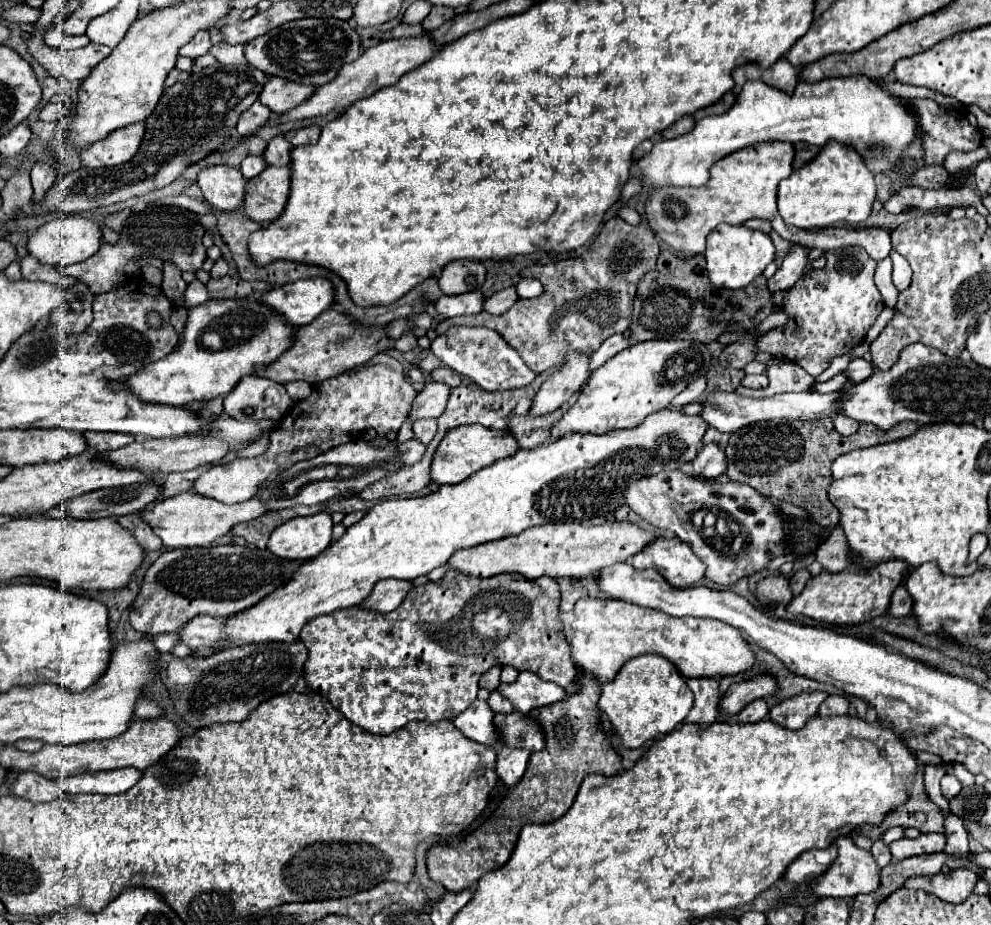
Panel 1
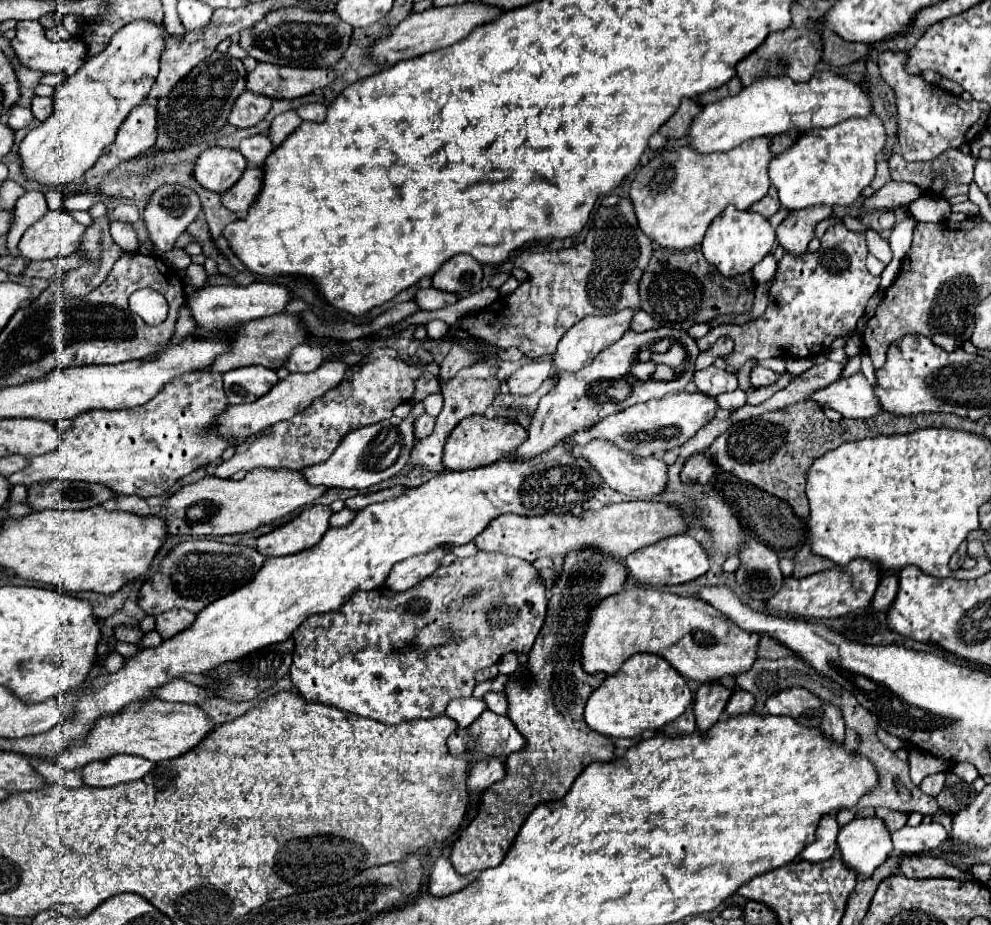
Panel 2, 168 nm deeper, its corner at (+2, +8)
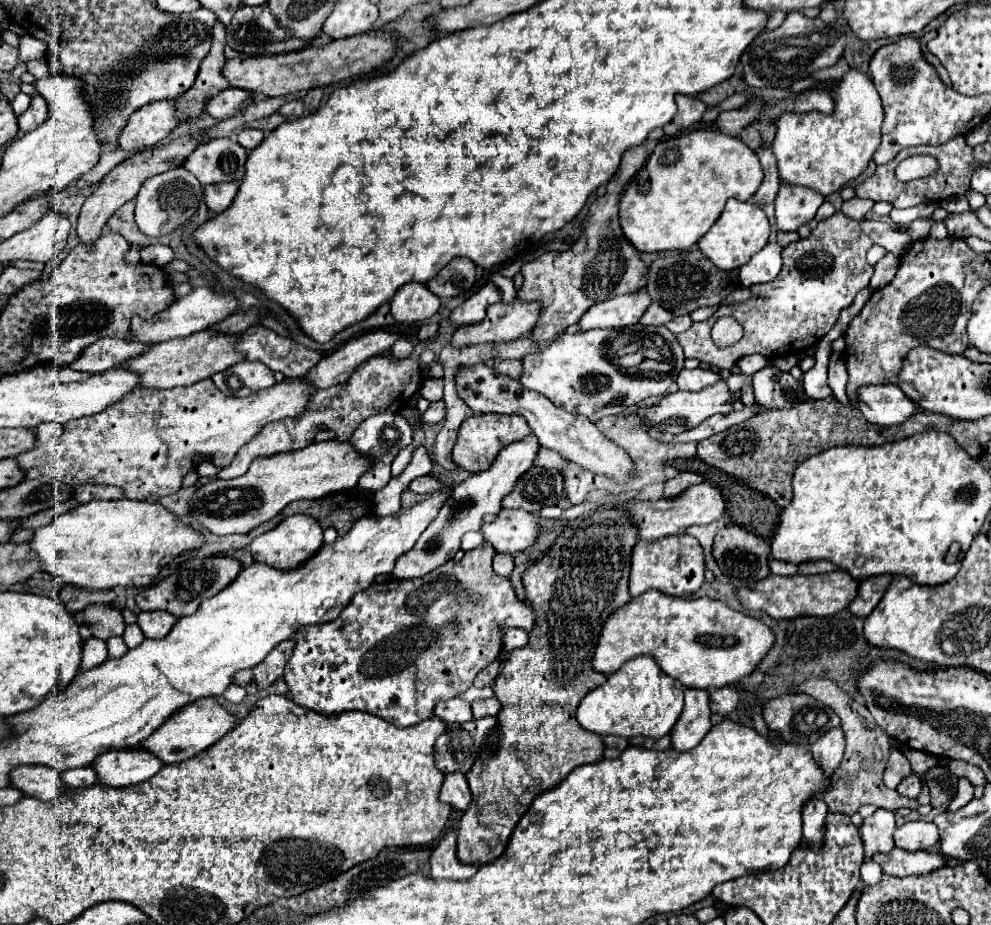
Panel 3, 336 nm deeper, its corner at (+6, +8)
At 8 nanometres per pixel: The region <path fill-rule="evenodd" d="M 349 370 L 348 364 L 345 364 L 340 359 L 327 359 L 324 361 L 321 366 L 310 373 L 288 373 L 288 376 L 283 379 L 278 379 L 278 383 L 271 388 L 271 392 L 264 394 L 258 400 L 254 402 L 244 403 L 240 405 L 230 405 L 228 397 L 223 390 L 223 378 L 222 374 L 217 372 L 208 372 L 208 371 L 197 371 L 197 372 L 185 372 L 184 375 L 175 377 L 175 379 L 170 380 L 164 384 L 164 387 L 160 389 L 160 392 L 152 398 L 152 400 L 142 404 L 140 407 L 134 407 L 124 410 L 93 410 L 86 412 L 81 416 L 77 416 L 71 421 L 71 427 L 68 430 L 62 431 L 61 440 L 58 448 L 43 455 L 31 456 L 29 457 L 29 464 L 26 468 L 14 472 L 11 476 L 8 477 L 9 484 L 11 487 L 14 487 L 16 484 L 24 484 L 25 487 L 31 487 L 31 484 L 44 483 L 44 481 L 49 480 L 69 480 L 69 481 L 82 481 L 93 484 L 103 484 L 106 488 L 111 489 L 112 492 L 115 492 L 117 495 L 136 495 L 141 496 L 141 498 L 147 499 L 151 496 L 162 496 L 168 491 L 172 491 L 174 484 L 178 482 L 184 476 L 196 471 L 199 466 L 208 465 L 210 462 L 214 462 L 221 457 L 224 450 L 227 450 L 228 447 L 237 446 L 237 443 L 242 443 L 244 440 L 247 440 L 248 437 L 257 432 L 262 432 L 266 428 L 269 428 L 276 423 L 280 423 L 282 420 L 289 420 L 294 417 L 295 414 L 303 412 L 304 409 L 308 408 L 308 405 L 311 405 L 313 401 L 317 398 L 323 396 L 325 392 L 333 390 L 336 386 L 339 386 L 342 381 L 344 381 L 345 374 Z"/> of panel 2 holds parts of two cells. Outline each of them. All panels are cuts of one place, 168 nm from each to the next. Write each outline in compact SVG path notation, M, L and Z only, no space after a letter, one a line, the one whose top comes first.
M327 359L321 366L310 373L288 373L283 379L271 388L271 392L264 394L254 402L240 405L230 405L226 412L218 418L217 432L225 437L232 437L237 443L242 443L248 437L257 432L262 432L282 420L289 420L295 414L303 412L313 401L323 396L325 392L333 390L344 381L345 374L349 370L348 364L340 359Z
M197 371L197 372L185 372L184 375L175 377L175 379L170 380L164 384L164 387L160 389L160 392L152 398L152 400L142 404L140 407L134 407L124 410L93 410L86 412L81 416L77 416L71 421L71 427L68 430L62 431L61 440L58 448L43 455L31 456L29 457L29 464L26 468L14 472L8 477L9 484L14 487L16 484L24 484L25 487L31 487L31 484L44 483L44 481L49 480L69 480L69 481L82 481L93 484L103 484L106 488L111 489L117 495L136 495L141 496L141 498L147 499L151 496L162 496L168 491L172 491L174 484L178 482L184 476L196 471L199 466L208 465L210 462L214 462L221 457L224 450L228 447L237 446L237 440L232 437L225 437L217 432L217 421L223 412L228 410L230 406L228 397L223 390L223 378L222 374L217 372L208 371Z

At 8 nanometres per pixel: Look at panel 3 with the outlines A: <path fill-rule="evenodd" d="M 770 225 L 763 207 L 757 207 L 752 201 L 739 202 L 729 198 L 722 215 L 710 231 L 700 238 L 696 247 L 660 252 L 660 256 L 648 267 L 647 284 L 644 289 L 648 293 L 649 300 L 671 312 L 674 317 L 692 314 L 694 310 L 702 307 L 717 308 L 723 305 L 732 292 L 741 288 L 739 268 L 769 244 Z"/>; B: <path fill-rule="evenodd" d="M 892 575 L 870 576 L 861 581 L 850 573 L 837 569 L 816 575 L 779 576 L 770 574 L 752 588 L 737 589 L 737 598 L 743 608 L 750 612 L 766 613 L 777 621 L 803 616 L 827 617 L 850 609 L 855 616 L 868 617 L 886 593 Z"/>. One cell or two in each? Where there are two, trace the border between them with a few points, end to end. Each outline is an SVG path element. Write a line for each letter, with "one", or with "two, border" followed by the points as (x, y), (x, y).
A: two, border (695, 247), (721, 269), (737, 270)
B: two, border (861, 581), (857, 594), (848, 604), (849, 608)

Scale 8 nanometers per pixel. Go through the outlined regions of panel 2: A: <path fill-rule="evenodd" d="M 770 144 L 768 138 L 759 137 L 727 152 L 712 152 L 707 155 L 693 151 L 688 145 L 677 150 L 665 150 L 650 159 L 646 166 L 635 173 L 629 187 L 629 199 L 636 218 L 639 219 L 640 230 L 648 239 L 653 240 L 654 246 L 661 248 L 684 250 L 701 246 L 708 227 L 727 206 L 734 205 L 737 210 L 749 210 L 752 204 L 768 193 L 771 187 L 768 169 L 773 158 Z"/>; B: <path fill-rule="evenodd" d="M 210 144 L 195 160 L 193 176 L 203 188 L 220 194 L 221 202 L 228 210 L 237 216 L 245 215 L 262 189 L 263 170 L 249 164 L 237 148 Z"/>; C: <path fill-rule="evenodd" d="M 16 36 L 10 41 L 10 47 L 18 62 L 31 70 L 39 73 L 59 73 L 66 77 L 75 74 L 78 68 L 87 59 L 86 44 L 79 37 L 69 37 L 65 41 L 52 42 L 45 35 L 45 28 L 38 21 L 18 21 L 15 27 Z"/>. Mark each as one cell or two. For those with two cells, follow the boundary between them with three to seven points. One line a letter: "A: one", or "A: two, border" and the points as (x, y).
A: one
B: two, border (250, 164), (241, 173), (241, 176), (221, 195)
C: one

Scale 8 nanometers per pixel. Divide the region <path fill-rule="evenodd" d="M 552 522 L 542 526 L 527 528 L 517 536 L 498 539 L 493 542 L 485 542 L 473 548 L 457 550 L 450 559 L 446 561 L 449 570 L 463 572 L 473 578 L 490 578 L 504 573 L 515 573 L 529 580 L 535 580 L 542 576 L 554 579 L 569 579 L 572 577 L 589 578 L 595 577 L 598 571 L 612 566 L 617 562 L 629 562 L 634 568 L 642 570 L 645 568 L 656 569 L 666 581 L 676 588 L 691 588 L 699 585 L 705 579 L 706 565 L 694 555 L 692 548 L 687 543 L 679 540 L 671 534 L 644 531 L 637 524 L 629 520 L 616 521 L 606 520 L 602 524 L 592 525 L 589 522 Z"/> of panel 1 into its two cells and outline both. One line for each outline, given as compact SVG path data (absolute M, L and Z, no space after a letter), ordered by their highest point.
M606 520L599 526L592 525L589 521L552 522L527 528L517 536L457 550L446 561L446 565L449 570L481 579L504 573L519 574L529 580L542 576L554 579L588 579L612 564L629 562L636 552L640 552L641 548L645 548L656 537L654 530L644 531L629 520Z
M658 533L655 540L632 556L629 564L642 570L656 569L676 588L691 588L705 579L706 565L687 543L671 534Z

